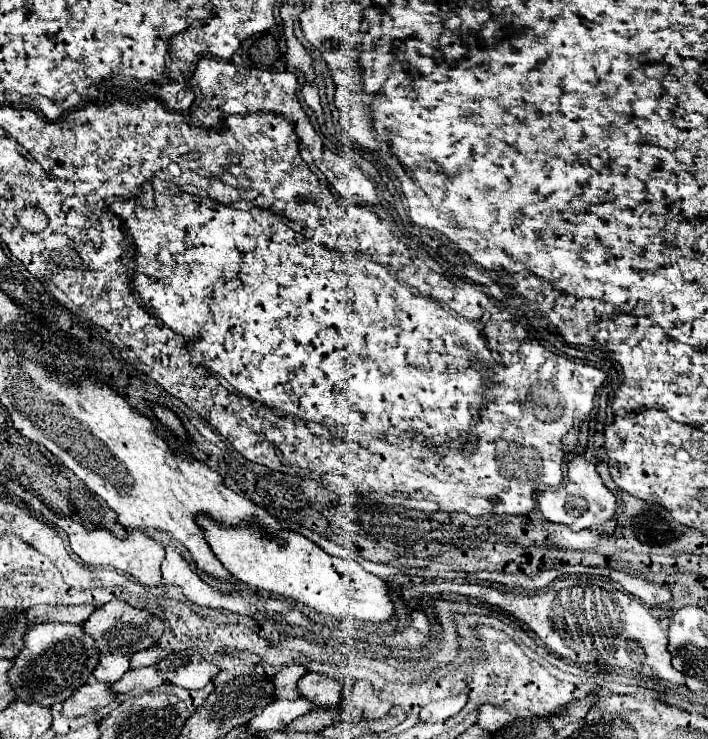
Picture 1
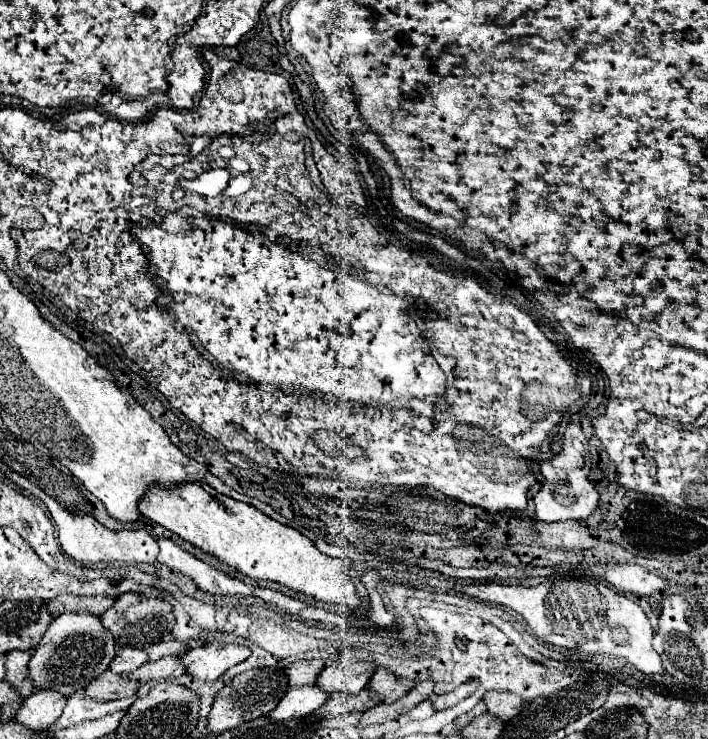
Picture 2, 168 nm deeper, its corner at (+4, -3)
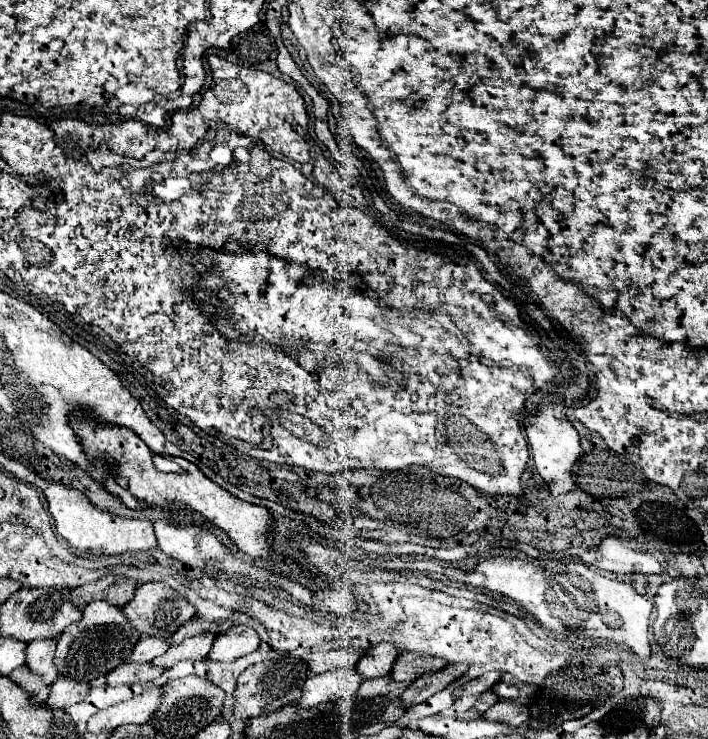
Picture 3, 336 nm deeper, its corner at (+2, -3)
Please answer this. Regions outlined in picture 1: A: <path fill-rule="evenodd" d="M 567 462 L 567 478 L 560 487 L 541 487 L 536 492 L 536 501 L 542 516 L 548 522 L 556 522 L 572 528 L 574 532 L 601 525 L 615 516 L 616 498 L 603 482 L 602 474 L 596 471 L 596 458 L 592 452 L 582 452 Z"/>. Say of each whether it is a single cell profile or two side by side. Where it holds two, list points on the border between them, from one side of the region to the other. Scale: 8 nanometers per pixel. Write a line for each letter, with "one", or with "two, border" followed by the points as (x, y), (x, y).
A: one

